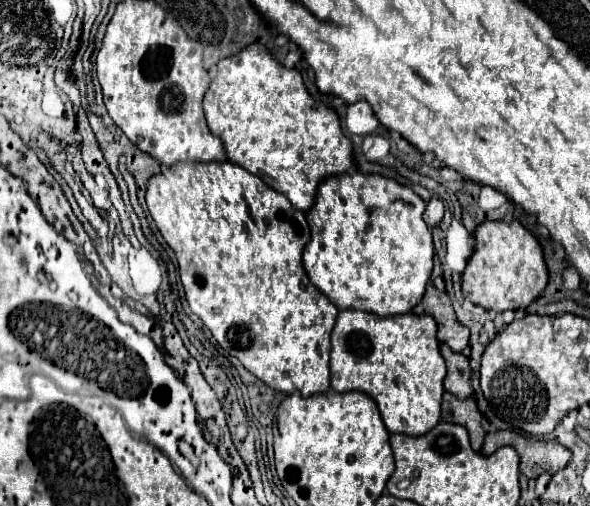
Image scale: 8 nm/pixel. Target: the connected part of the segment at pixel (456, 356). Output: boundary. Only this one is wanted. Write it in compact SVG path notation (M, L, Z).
M440 345L440 353L446 361L446 379L444 389L454 393L458 399L466 399L472 395L470 387L470 365L462 353L454 353L448 345Z

